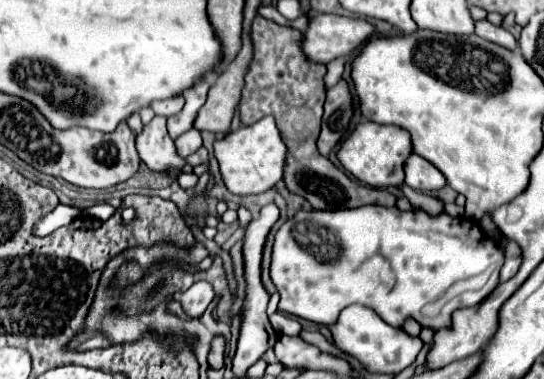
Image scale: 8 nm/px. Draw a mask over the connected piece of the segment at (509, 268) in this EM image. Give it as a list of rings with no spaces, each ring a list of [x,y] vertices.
[[[507,241],[503,245],[503,253],[505,253],[505,263],[503,263],[503,269],[501,269],[501,281],[509,281],[519,271],[521,249],[519,249],[517,243]]]

